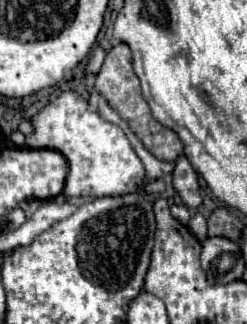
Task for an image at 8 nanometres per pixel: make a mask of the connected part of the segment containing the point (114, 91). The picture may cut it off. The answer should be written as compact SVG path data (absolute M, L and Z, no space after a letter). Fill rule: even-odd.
M118 44L106 54L106 60L104 60L100 72L96 74L94 88L104 96L104 100L110 104L110 108L114 108L118 112L118 116L130 124L130 130L142 140L142 144L146 144L146 150L150 154L154 154L154 156L158 156L158 160L166 160L166 162L174 162L182 154L184 148L182 148L182 142L176 136L176 132L162 126L160 122L156 122L152 118L148 102L144 100L142 90L140 90L140 80L132 68L130 48L126 44Z

